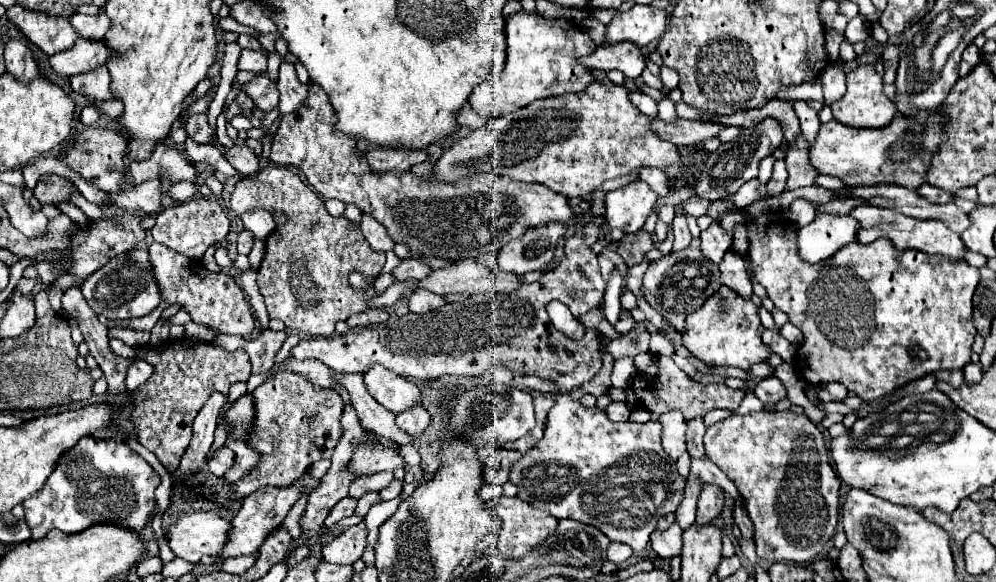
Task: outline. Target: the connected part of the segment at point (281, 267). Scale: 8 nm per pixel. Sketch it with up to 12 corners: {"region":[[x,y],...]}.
{"region":[[294,171],[242,177],[232,213],[280,209],[258,287],[270,319],[334,335],[386,255]]}

